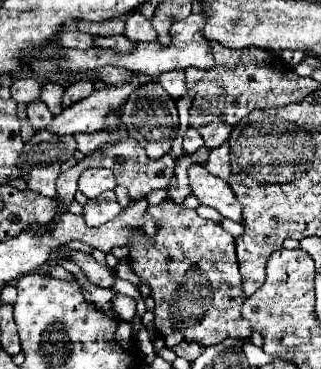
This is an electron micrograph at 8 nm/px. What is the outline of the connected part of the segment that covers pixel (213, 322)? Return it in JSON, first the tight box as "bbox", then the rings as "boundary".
{"bbox":[127,199,253,347],"boundary":[[[173,199],[149,205],[147,213],[157,223],[157,233],[145,235],[143,229],[137,229],[127,261],[133,273],[151,289],[151,297],[155,299],[153,327],[157,335],[165,337],[179,331],[187,343],[201,347],[217,345],[227,337],[251,337],[253,329],[239,315],[243,297],[235,239],[219,223],[199,217],[195,209],[185,209],[183,203]]]}

